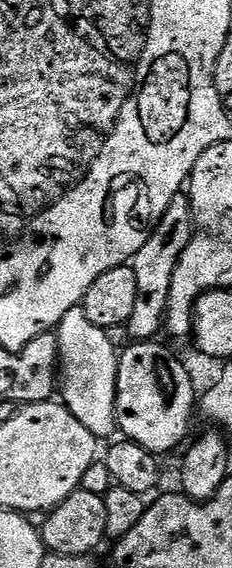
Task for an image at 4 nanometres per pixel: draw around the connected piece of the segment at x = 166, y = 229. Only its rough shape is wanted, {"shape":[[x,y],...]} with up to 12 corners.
{"shape":[[190,196],[170,202],[134,254],[129,338],[163,330],[173,277],[194,236]]}

